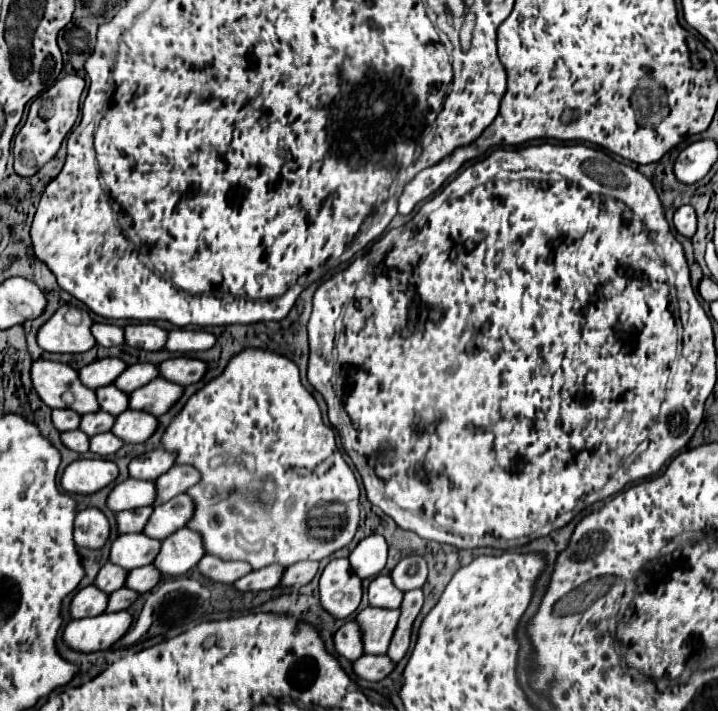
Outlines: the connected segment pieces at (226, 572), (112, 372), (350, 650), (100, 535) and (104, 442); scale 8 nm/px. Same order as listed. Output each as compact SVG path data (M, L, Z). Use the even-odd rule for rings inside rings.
M205 555L199 563L197 569L201 571L201 575L205 575L207 579L215 581L215 583L235 583L239 577L247 575L251 571L251 567L243 561L223 561L215 555Z
M117 357L97 359L97 361L79 369L79 379L81 379L83 385L97 389L97 387L103 387L103 385L111 385L125 367L127 365Z
M347 621L337 633L335 633L335 651L343 655L349 661L355 661L363 655L363 643L361 643L361 629L355 621Z
M83 509L75 517L75 545L87 549L101 549L109 537L109 521L99 509Z
M99 433L91 437L91 445L89 451L95 455L111 455L115 453L119 447L123 445L123 441L119 441L113 433Z

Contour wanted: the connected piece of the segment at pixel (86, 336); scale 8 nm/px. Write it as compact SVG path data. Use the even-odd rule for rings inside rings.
M59 307L53 317L41 325L37 331L37 343L41 349L49 353L83 353L89 351L95 345L95 339L91 335L91 317L89 313L83 313L83 321L79 325L69 325L63 319L63 313L67 307Z

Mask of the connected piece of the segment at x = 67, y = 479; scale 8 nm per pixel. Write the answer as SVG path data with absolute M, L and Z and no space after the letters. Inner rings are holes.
M77 459L61 475L61 487L67 493L95 493L119 475L117 465L107 459Z

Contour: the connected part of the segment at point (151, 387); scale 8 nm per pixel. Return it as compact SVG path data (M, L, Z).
M155 377L145 387L135 389L129 395L129 409L147 411L151 415L163 415L183 393L183 387L163 377Z

